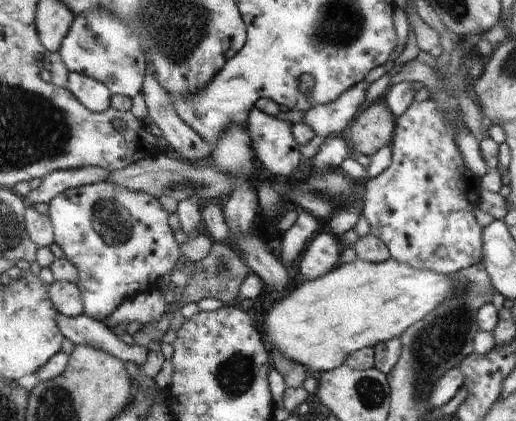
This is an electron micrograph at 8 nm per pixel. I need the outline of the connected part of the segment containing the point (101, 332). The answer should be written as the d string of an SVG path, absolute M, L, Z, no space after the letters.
M59 314L61 331L78 346L89 346L114 354L124 362L134 362L144 367L149 361L151 347L142 345L126 345L114 335L104 321L97 321L87 314L78 318L70 318Z

